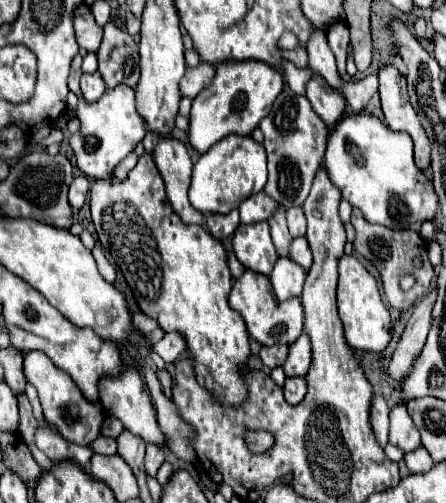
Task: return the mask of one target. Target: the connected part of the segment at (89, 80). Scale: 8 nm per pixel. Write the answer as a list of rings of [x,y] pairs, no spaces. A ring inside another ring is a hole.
[[[91,73],[91,75],[83,75],[81,77],[81,95],[87,103],[97,101],[103,93],[105,93],[105,81],[101,79],[99,73]]]

